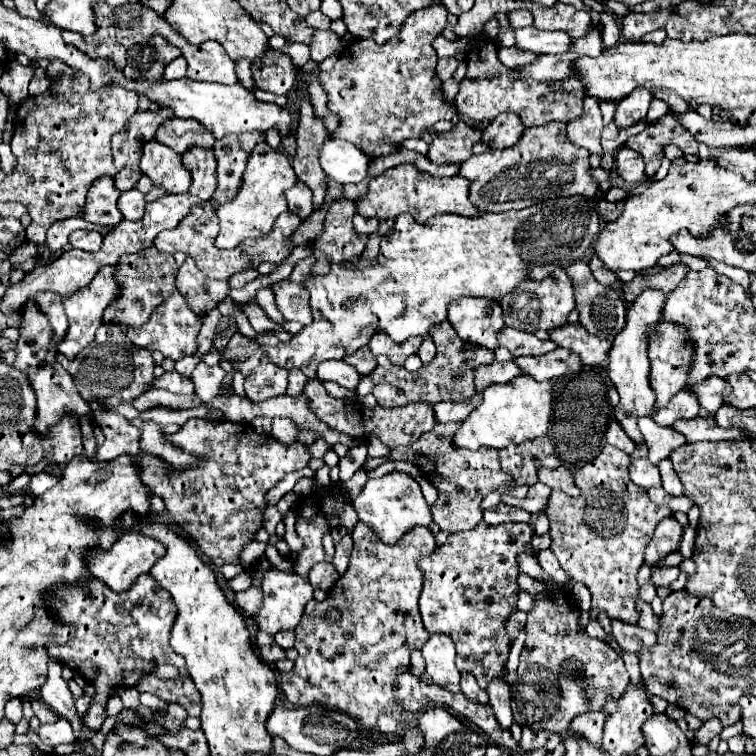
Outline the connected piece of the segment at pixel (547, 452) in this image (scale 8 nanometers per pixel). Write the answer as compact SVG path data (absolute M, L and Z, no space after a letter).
M546 436L528 440L518 446L508 446L500 450L500 464L502 470L512 476L512 488L522 484L536 484L536 472L538 468L556 468L560 466L560 460L554 452L554 446Z

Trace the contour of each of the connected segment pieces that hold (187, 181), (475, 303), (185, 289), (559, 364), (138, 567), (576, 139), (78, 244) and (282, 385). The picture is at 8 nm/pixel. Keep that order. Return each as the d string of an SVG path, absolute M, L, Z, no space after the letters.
M156 140L144 144L140 168L142 174L150 176L154 184L162 186L168 194L182 194L192 186L192 176L184 168L182 156Z
M468 298L448 308L448 320L456 328L462 340L484 346L488 350L498 348L498 332L504 328L502 308L494 300Z
M188 256L186 262L180 266L178 278L176 278L178 292L188 300L188 306L198 314L206 316L220 300L226 298L226 284L222 280L210 280L206 278L194 264L194 260Z
M556 348L554 352L548 352L544 356L522 356L514 360L518 368L532 376L534 380L556 380L564 374L574 374L582 368L580 358L576 358L574 352L568 352L564 348Z
M132 530L132 532L126 532L108 552L98 552L98 550L92 552L92 556L88 556L88 568L92 568L94 578L100 578L114 592L124 592L134 584L134 580L140 574L146 574L154 566L154 562L164 554L166 554L166 548L158 540Z
M584 96L584 114L580 120L574 120L568 124L568 138L576 144L582 146L590 152L596 152L602 156L602 146L600 146L600 134L602 134L602 114L600 114L600 102L592 96Z
M74 230L70 234L70 244L84 252L98 252L102 246L102 236L96 230Z
M262 360L262 364L252 372L252 376L246 378L246 396L254 402L262 402L280 394L286 394L288 386L288 372L284 368L276 368L276 364L268 364L268 360Z

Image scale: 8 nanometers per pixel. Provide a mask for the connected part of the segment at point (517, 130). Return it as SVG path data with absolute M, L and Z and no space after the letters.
M514 112L498 114L482 134L482 142L490 148L508 148L514 146L524 132L524 124Z

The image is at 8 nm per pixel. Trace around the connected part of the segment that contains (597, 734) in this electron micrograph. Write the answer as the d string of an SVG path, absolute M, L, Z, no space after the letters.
M588 712L580 714L572 720L570 728L572 732L580 732L580 736L588 736L592 742L602 742L602 728L604 728L606 714L604 712Z

